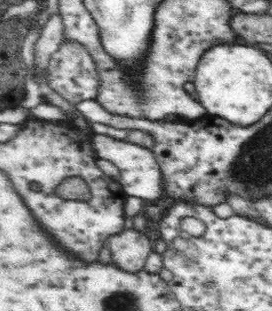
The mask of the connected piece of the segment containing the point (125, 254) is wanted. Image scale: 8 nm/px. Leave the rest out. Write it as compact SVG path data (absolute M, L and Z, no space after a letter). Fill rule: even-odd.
M125 229L118 235L112 235L107 247L114 265L126 272L144 270L148 255L154 251L146 234Z

